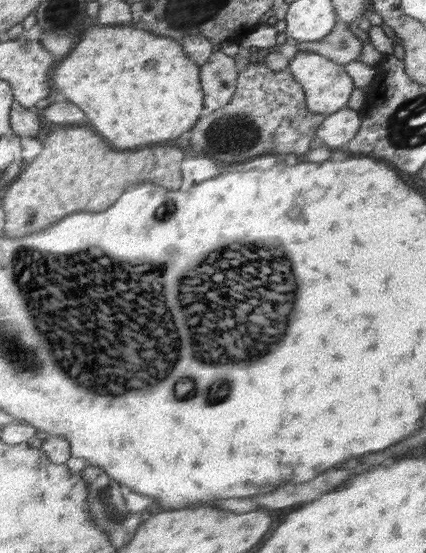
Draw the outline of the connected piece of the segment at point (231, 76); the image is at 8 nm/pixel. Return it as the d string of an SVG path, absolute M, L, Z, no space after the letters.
M216 49L214 52L200 65L201 69L201 88L205 93L204 116L208 116L211 112L222 108L230 102L237 85L237 76L239 70L236 68L235 59L237 56L228 56L222 51Z

